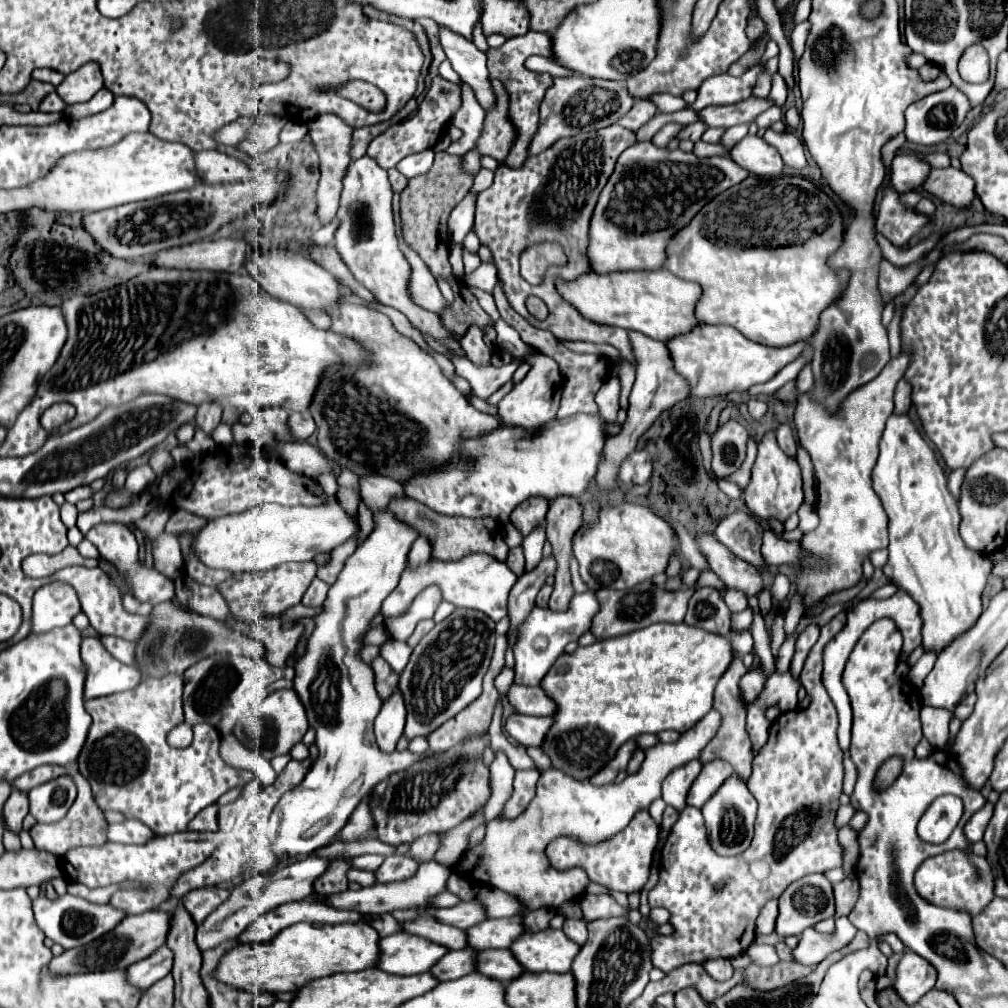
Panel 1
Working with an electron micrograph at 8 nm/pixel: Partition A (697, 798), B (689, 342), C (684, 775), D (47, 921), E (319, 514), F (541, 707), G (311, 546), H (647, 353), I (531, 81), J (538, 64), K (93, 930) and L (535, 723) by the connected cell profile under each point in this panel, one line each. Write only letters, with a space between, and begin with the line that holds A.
A
B
C
D K
E G
F
H
I
J
L

